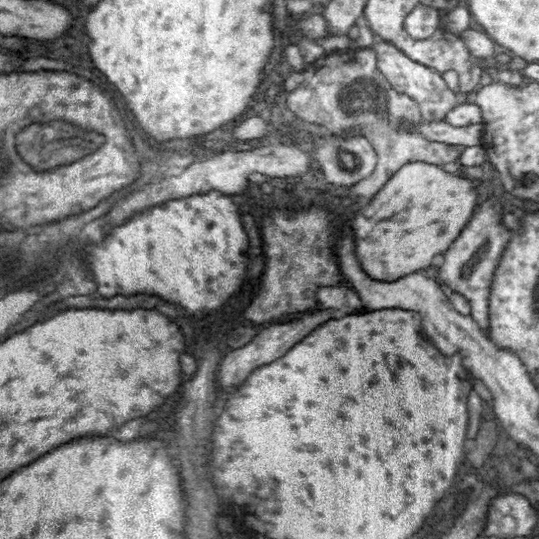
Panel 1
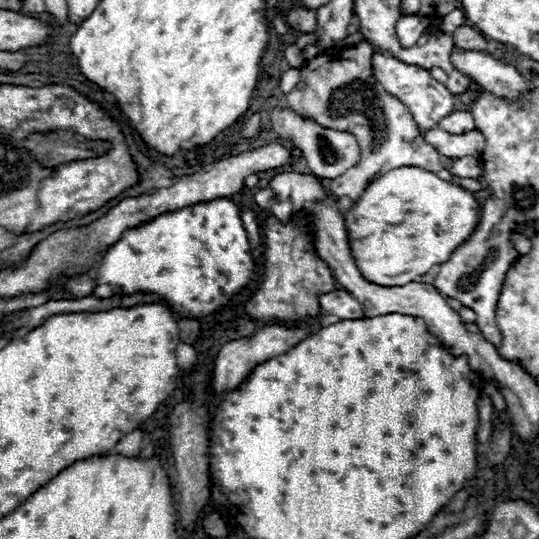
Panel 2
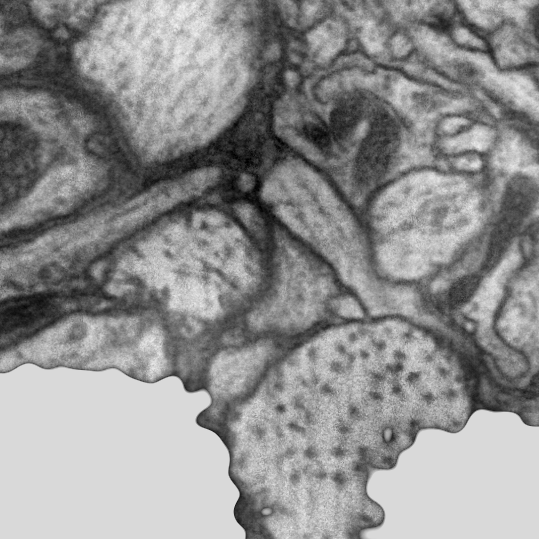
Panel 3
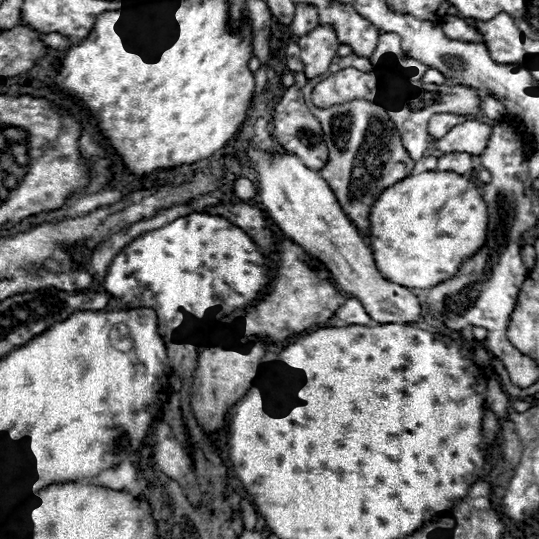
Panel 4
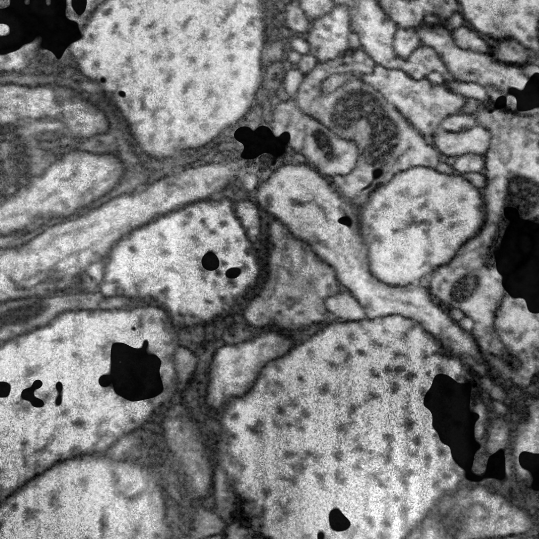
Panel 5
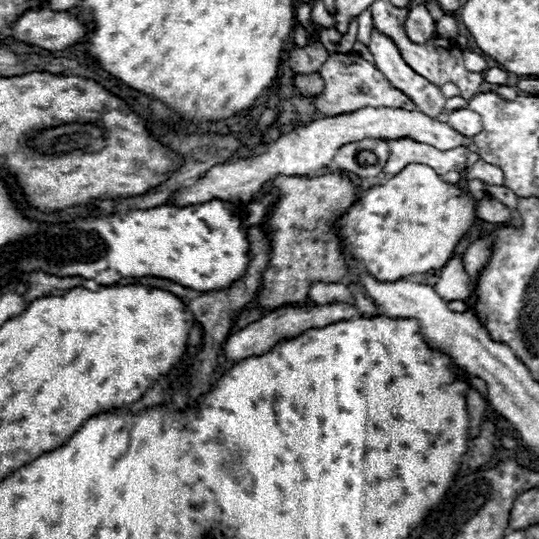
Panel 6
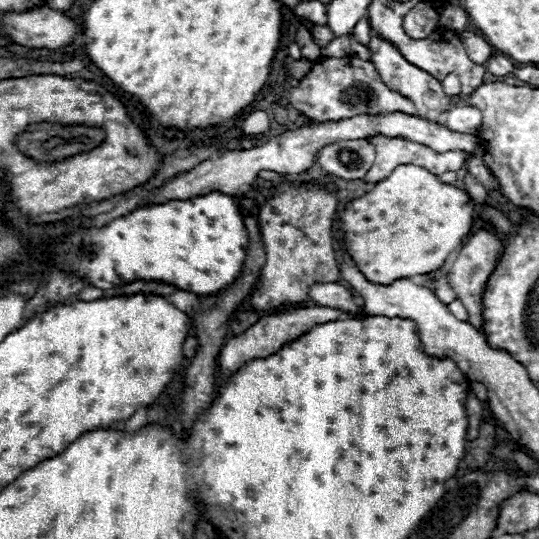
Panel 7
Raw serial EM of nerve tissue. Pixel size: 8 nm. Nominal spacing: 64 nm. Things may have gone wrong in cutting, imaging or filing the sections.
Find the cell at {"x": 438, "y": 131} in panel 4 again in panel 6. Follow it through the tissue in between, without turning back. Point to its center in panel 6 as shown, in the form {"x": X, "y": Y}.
{"x": 468, "y": 122}

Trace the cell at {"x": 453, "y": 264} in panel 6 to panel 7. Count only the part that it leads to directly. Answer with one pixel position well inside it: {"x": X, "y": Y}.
{"x": 444, "y": 292}

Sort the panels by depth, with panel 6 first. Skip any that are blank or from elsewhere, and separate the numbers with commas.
6, 7, 1, 2, 5, 3, 4

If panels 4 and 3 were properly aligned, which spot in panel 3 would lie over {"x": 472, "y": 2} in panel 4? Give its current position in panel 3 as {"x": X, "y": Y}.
{"x": 477, "y": 9}

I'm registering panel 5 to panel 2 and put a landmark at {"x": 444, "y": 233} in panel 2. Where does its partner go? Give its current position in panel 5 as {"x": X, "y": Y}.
{"x": 446, "y": 231}

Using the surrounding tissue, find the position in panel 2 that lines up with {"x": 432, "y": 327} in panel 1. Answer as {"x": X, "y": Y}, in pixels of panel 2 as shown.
{"x": 435, "y": 331}

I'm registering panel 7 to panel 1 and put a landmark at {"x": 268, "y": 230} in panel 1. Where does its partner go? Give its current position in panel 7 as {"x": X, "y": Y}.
{"x": 267, "y": 225}

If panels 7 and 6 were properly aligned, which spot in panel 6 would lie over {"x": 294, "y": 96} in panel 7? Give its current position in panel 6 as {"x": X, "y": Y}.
{"x": 301, "y": 93}

